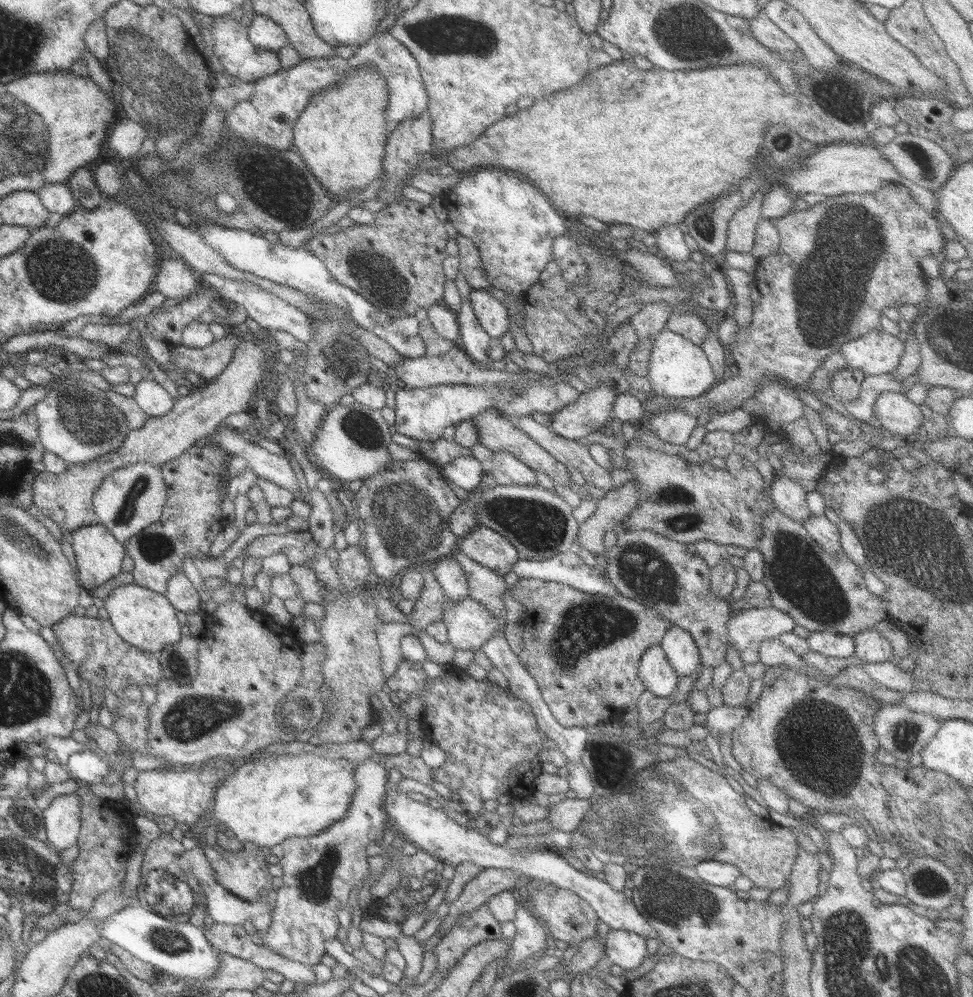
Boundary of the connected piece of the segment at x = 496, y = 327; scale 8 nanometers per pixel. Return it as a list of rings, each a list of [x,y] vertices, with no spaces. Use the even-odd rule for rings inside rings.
[[[471,289],[468,300],[480,327],[494,339],[500,339],[508,333],[510,314],[508,308],[487,290]]]

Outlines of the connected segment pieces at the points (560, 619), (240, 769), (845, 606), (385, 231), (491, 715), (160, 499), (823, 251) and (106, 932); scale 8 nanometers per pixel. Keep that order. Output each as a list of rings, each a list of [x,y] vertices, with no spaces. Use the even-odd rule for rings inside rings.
[[[519,578],[509,589],[524,608],[521,618],[524,648],[518,655],[519,660],[526,671],[533,675],[542,699],[561,726],[595,730],[606,727],[610,718],[620,716],[624,709],[637,709],[636,701],[645,692],[638,678],[640,659],[651,646],[659,646],[672,625],[668,619],[659,617],[654,609],[620,594],[608,598],[583,593],[557,582]]]
[[[310,752],[244,762],[237,765],[235,772],[227,774],[217,786],[213,798],[214,806],[209,816],[216,819],[231,837],[240,840],[242,844],[251,842],[263,850],[282,844],[291,837],[316,836],[334,822],[340,822],[348,812],[355,789],[355,770],[356,767],[350,765],[346,759],[331,760]]]
[[[776,510],[763,514],[761,527],[763,533],[755,549],[762,553],[765,560],[762,581],[770,591],[773,607],[786,611],[798,626],[803,626],[810,632],[827,630],[853,637],[861,630],[872,629],[878,622],[889,619],[881,597],[873,595],[866,588],[864,571],[842,550],[835,556],[830,556],[812,540],[803,524],[794,522],[792,518]]]
[[[402,198],[398,204],[392,203],[385,210],[380,210],[373,215],[374,224],[370,226],[356,223],[335,234],[324,232],[324,234],[310,238],[306,247],[326,266],[334,283],[340,283],[355,290],[388,316],[394,318],[415,316],[420,308],[427,309],[435,304],[442,304],[444,285],[447,280],[443,270],[443,262],[448,256],[446,245],[449,236],[444,224],[433,212],[432,206]]]
[[[403,659],[403,661],[398,665],[398,668],[396,668],[394,674],[390,675],[388,680],[385,680],[385,685],[391,691],[404,692],[408,694],[409,697],[423,692],[422,701],[426,701],[426,704],[424,705],[424,716],[421,719],[421,730],[423,731],[423,734],[427,740],[429,740],[435,746],[438,746],[438,748],[440,748],[444,754],[446,754],[446,763],[444,763],[442,767],[433,770],[433,780],[435,782],[444,784],[444,786],[447,786],[450,788],[450,790],[458,790],[459,788],[463,788],[464,790],[471,792],[474,796],[481,798],[483,802],[486,802],[486,800],[498,800],[502,794],[507,794],[508,796],[511,796],[512,799],[524,799],[532,797],[532,794],[537,790],[535,787],[535,780],[543,773],[543,764],[541,763],[540,752],[544,751],[546,748],[544,741],[547,737],[544,732],[540,732],[530,706],[524,703],[524,701],[514,697],[514,694],[512,694],[510,690],[502,689],[493,682],[488,682],[488,680],[484,680],[484,682],[472,680],[472,678],[469,676],[466,676],[466,680],[462,680],[462,676],[454,676],[453,671],[452,676],[442,676],[431,680],[423,670],[422,663],[414,663],[406,659]]]
[[[137,462],[115,470],[104,479],[93,496],[93,509],[99,524],[105,526],[118,542],[126,546],[128,540],[146,527],[159,522],[167,502],[167,487],[162,479],[161,467],[148,462]]]
[[[890,181],[885,185],[880,186],[880,190],[876,190],[874,194],[844,194],[842,196],[825,197],[821,203],[816,204],[808,210],[802,210],[797,212],[792,210],[788,215],[784,215],[782,218],[776,218],[770,220],[772,225],[776,227],[780,234],[780,250],[784,254],[788,254],[790,257],[790,264],[783,264],[779,255],[768,255],[766,258],[758,259],[758,265],[753,276],[756,282],[756,286],[760,292],[760,301],[753,303],[753,319],[750,321],[748,328],[739,328],[736,333],[735,342],[731,346],[727,346],[727,354],[729,357],[729,363],[737,366],[737,374],[733,377],[728,376],[722,383],[716,382],[713,387],[708,389],[704,394],[691,399],[677,399],[668,398],[662,395],[647,395],[644,396],[643,413],[639,416],[638,420],[634,420],[632,424],[634,426],[644,427],[648,424],[649,418],[653,414],[659,412],[666,412],[667,410],[678,409],[686,414],[691,414],[698,419],[698,416],[702,412],[719,412],[719,410],[731,411],[734,409],[740,409],[742,404],[746,400],[750,400],[755,396],[755,391],[759,389],[762,378],[778,378],[778,381],[794,386],[796,388],[805,388],[814,379],[818,378],[819,369],[824,362],[825,358],[828,358],[833,353],[838,353],[844,344],[869,333],[870,330],[881,331],[881,318],[882,312],[885,308],[896,307],[902,309],[904,304],[913,304],[914,306],[922,307],[926,303],[926,292],[928,280],[920,269],[920,260],[924,256],[934,256],[937,259],[943,259],[943,247],[945,239],[941,234],[940,220],[934,212],[926,211],[913,199],[909,194],[909,190],[900,181]]]
[[[141,904],[127,906],[99,924],[99,931],[105,944],[117,944],[152,966],[156,972],[162,971],[179,979],[203,981],[218,970],[220,952],[214,950],[207,941],[205,931],[190,922],[176,923],[165,916],[148,910]]]

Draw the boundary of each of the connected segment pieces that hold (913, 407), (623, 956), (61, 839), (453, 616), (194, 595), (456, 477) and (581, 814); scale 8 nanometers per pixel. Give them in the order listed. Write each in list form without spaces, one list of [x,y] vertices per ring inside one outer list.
[[[883,392],[875,400],[875,416],[888,435],[910,441],[923,426],[921,408],[901,392]]]
[[[609,929],[605,939],[605,956],[612,965],[626,970],[638,968],[648,954],[646,939],[627,930]]]
[[[76,793],[56,796],[43,810],[47,840],[58,850],[77,844],[81,830],[80,797]]]
[[[470,597],[451,603],[442,621],[447,628],[447,643],[466,652],[478,650],[491,636],[502,631],[495,616]]]
[[[176,571],[167,582],[166,590],[163,594],[171,605],[180,612],[203,612],[199,590],[188,580],[183,571]]]
[[[457,456],[445,464],[442,471],[454,486],[467,491],[474,491],[486,476],[485,465],[473,456]]]
[[[568,798],[556,805],[548,806],[548,817],[552,830],[572,833],[582,823],[595,800]]]

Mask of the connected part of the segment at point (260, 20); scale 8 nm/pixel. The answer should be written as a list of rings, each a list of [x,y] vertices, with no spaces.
[[[255,15],[252,23],[247,26],[250,42],[259,49],[278,54],[282,46],[289,44],[286,33],[271,18]]]

